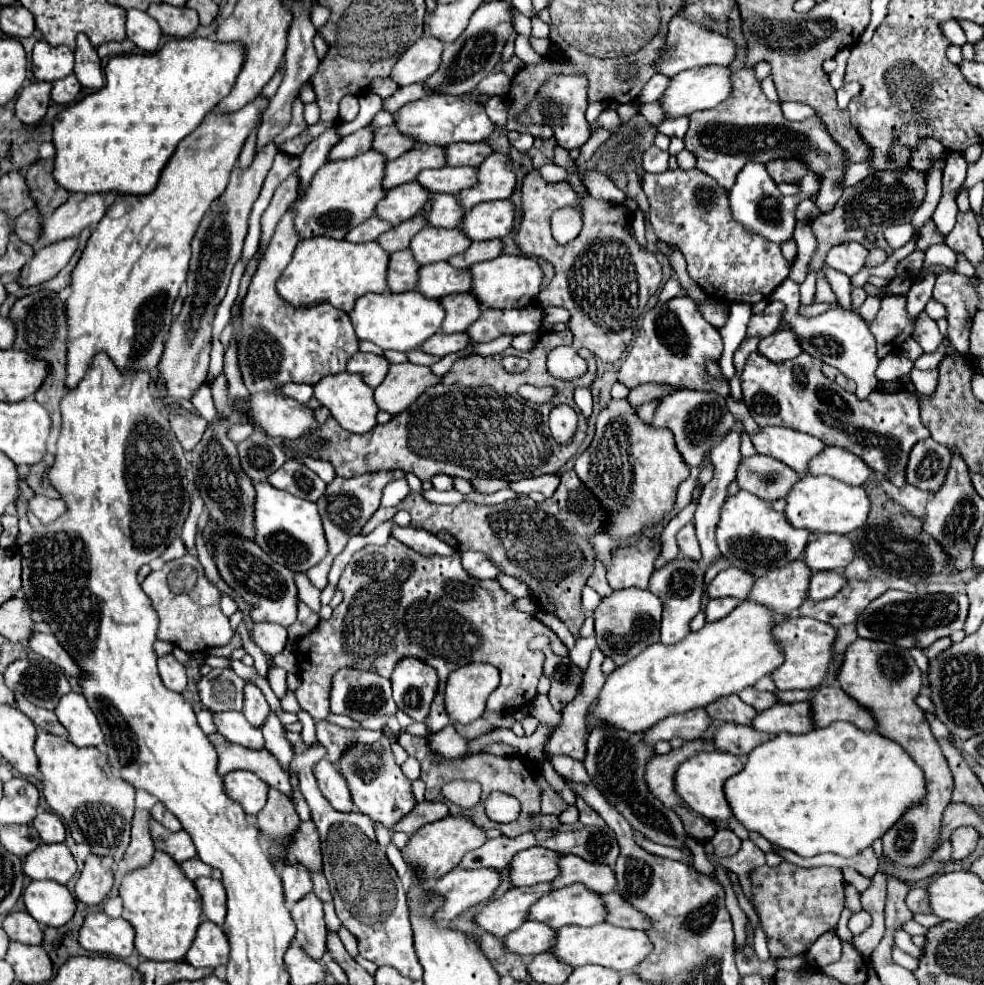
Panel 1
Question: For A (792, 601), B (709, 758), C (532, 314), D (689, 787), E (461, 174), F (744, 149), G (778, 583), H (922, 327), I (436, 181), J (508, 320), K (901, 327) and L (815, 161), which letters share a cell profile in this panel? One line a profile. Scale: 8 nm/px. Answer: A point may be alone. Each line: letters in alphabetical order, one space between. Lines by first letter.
A G
B D
C J
E I
F L
H
K

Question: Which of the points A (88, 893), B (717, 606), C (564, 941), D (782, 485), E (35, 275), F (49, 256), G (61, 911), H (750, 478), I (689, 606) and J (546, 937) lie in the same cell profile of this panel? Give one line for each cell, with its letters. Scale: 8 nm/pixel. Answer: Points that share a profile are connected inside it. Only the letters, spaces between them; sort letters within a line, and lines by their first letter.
A
B
C
D H
E F
G
I
J

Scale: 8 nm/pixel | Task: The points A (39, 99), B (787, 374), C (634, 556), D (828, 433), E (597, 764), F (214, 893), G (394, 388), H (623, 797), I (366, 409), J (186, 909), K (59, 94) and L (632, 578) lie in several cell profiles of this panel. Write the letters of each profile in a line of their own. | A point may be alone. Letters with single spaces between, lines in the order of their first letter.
A
B D
C L
E H
F
G
I
J
K

